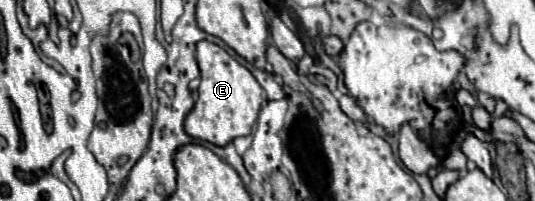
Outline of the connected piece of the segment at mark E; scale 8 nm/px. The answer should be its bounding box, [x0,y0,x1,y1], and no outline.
[184,40,264,146]

